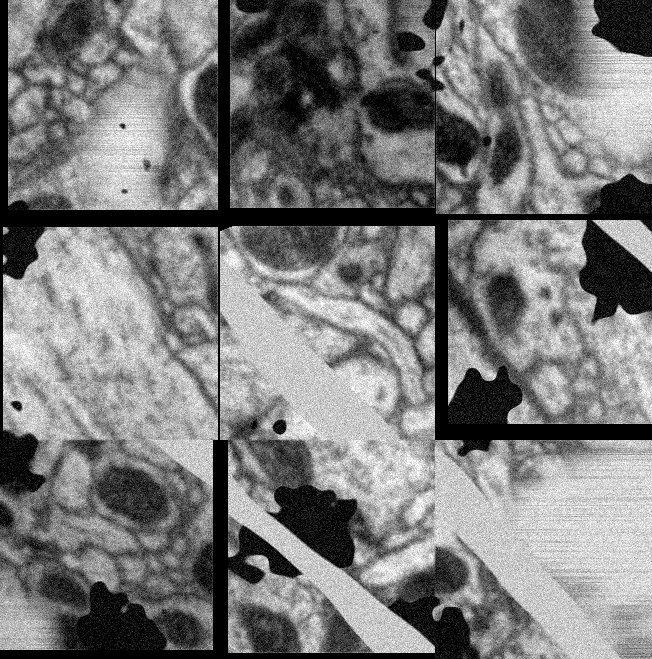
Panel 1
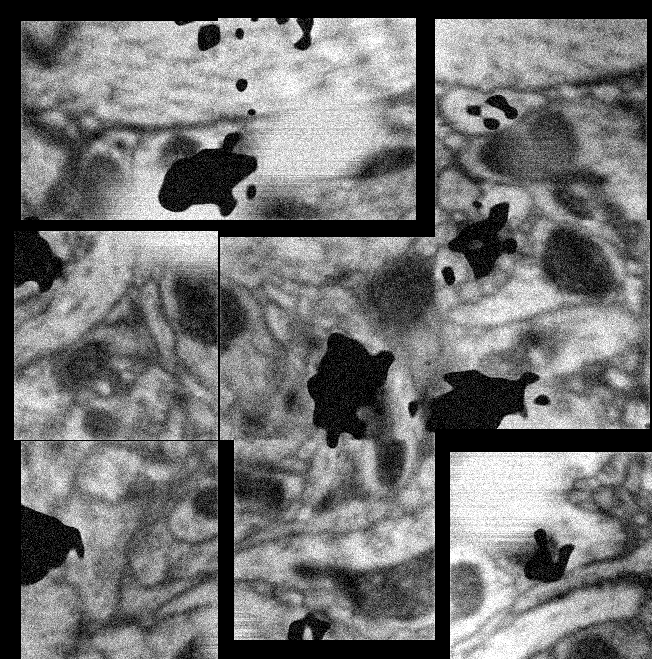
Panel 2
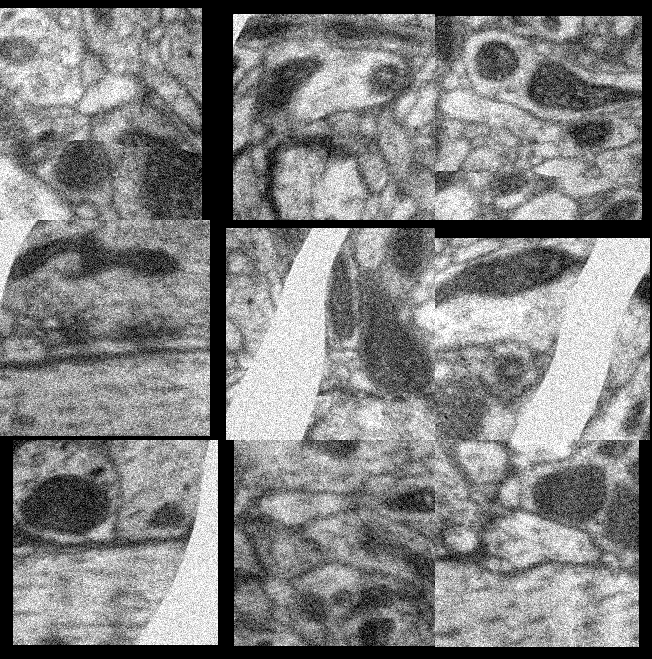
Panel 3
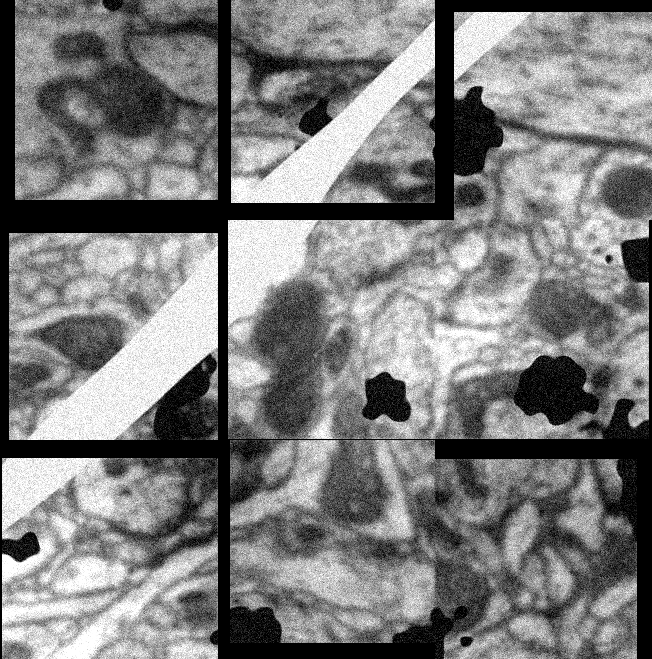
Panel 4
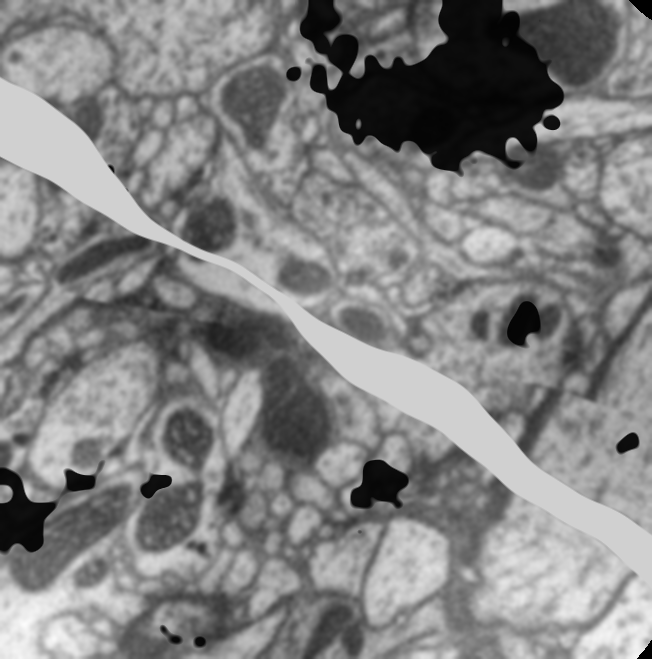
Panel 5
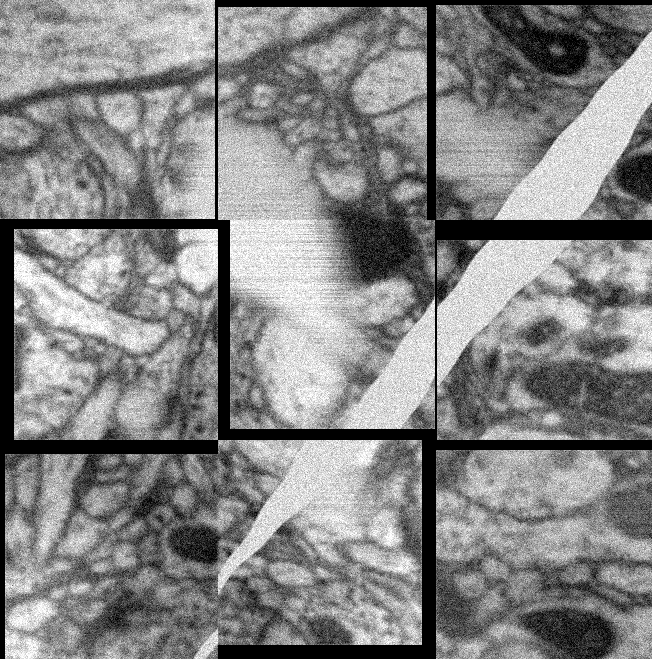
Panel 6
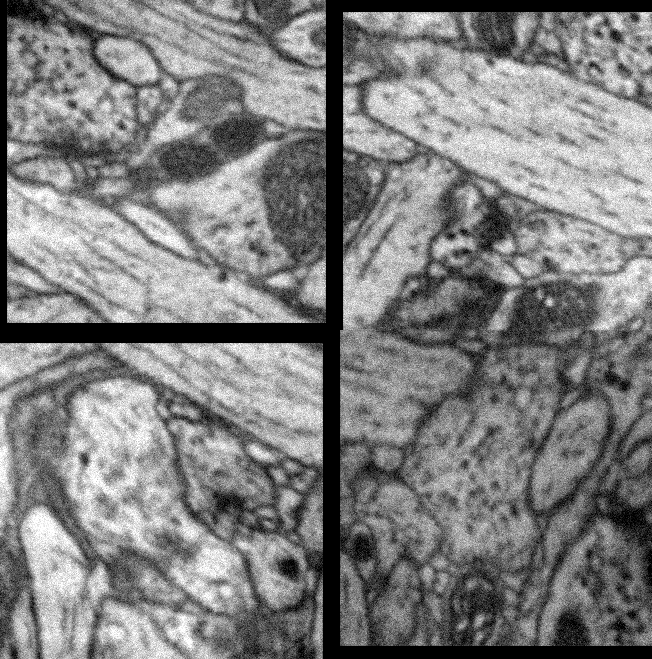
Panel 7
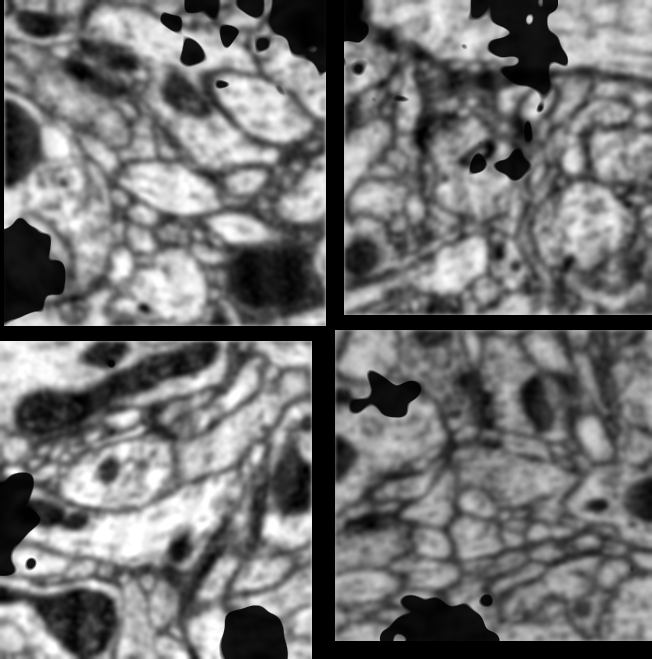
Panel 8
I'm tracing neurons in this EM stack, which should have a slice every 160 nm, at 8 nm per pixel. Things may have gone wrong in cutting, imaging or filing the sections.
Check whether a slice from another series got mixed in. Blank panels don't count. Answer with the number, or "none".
7

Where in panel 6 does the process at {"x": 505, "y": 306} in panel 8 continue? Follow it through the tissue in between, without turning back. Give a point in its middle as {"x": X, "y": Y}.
{"x": 65, "y": 311}

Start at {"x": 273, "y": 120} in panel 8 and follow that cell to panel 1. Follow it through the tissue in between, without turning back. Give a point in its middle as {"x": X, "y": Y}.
{"x": 3, "y": 592}

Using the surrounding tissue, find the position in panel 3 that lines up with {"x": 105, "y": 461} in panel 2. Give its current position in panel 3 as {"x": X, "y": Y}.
{"x": 243, "y": 634}

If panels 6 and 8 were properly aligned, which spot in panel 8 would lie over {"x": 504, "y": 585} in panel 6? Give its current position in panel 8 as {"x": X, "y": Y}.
{"x": 140, "y": 570}

